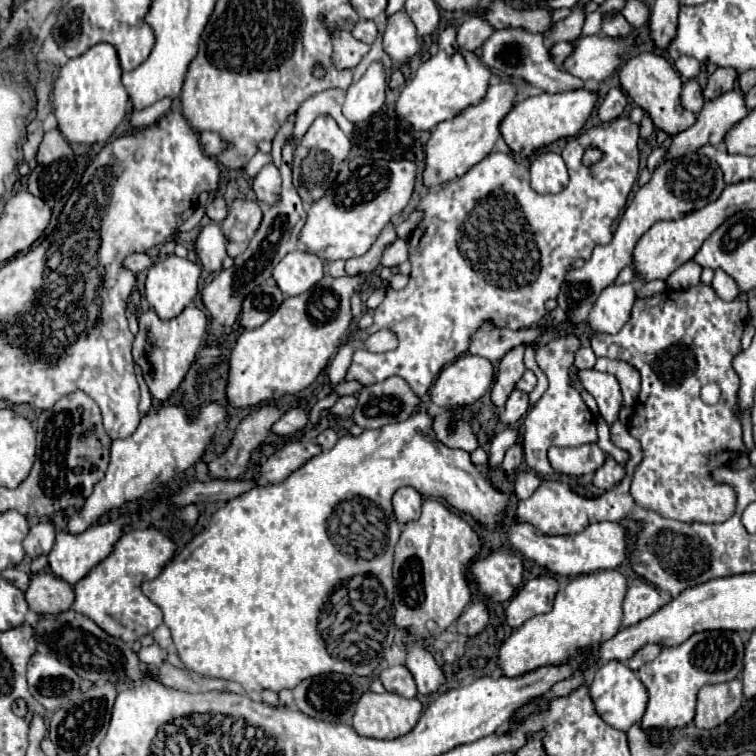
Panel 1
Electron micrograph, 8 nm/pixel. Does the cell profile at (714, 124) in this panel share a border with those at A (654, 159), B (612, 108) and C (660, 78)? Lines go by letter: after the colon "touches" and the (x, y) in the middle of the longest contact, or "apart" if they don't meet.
A: touches (665, 153)
B: apart
C: touches (686, 127)

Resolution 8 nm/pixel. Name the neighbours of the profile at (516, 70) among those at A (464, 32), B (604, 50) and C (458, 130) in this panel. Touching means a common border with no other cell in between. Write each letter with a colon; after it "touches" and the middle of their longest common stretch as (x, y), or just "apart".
A: touches (487, 39)
B: touches (574, 76)
C: touches (509, 80)

